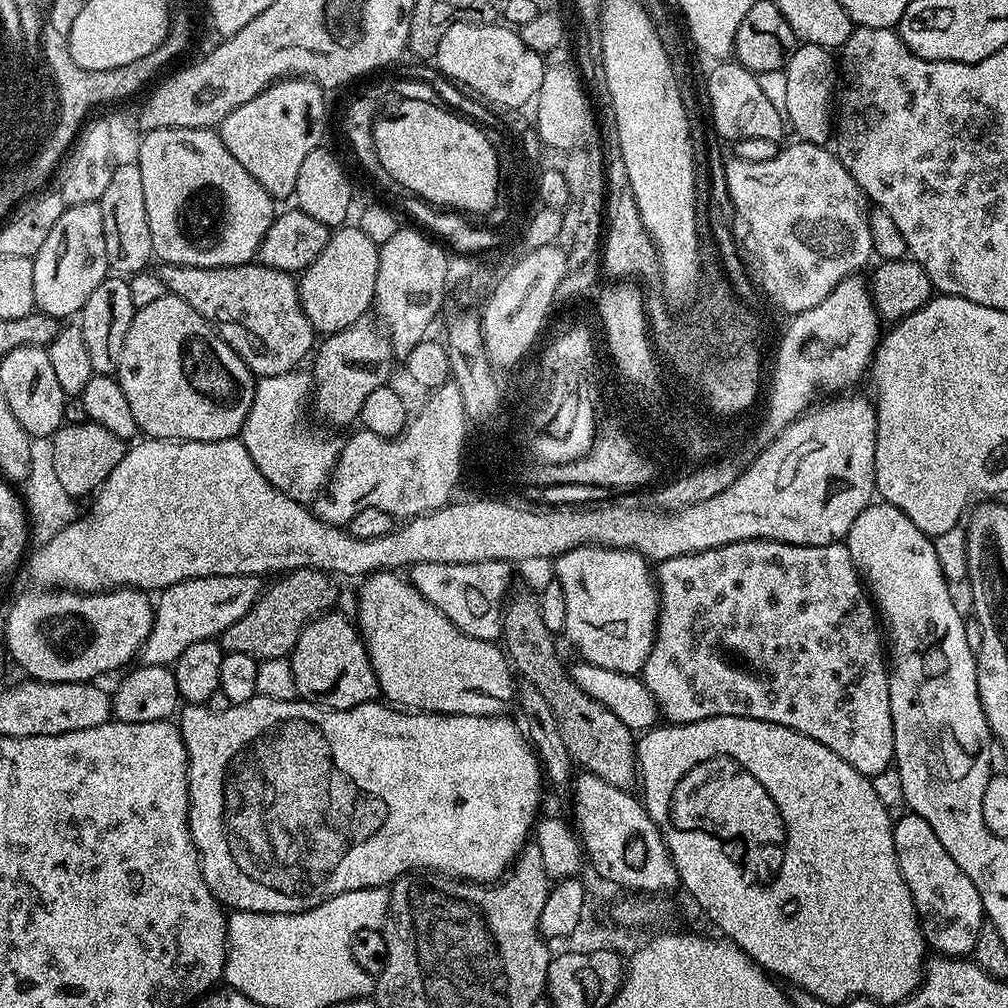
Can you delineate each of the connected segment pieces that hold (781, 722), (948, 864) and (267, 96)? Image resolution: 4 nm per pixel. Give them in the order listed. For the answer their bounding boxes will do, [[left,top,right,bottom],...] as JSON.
[[642,540,894,778],[892,814,986,957],[218,78,328,198]]

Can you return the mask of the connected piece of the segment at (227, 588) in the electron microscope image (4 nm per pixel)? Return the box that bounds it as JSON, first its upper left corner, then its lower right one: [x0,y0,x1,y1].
[139,576,262,666]

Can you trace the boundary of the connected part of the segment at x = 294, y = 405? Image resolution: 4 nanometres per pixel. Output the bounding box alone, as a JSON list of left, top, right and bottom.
[239,370,341,502]

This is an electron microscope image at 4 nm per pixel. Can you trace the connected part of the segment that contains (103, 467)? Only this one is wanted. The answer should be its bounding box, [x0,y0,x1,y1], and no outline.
[52,423,126,498]

